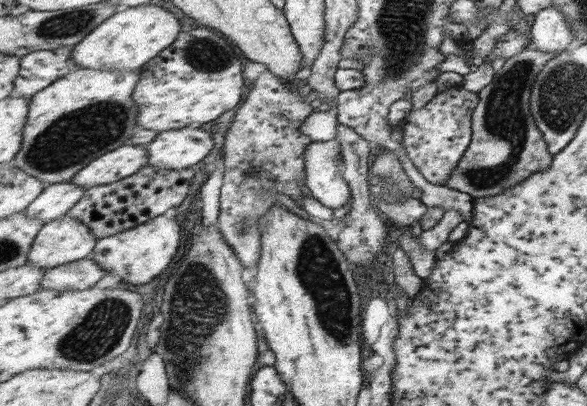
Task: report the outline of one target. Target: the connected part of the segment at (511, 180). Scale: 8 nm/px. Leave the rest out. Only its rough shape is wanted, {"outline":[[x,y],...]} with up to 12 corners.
{"outline":[[556,58],[507,59],[479,92],[473,140],[443,184],[473,200],[552,166],[531,111]]}

